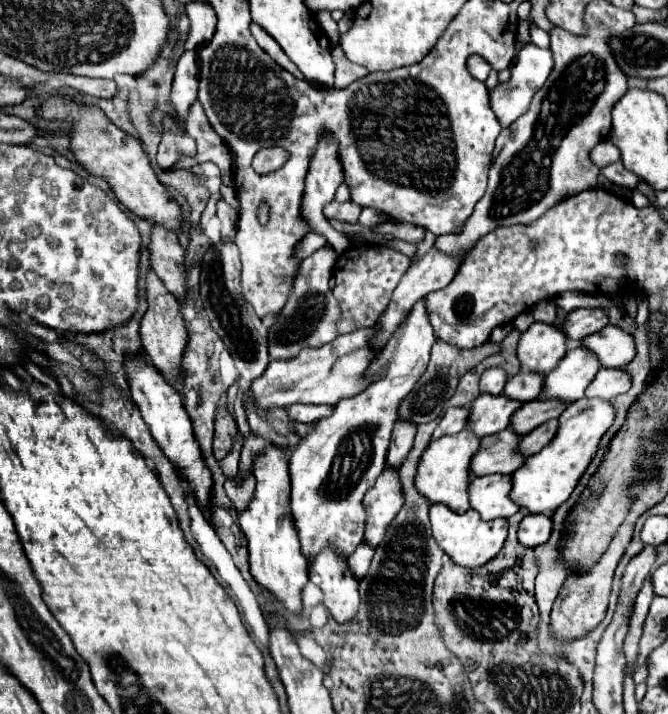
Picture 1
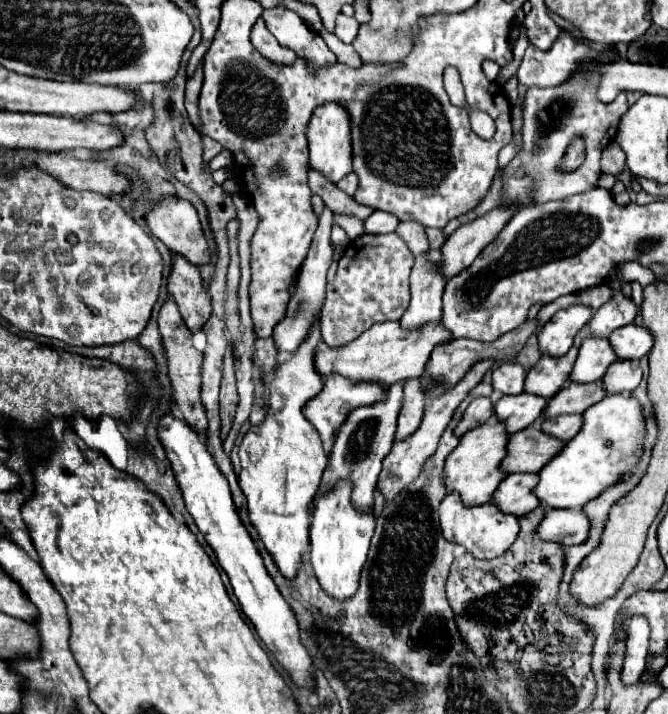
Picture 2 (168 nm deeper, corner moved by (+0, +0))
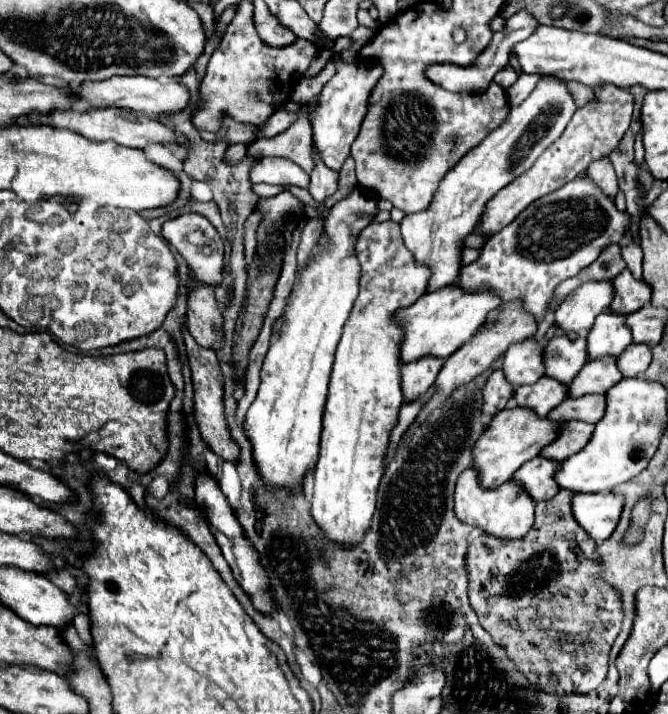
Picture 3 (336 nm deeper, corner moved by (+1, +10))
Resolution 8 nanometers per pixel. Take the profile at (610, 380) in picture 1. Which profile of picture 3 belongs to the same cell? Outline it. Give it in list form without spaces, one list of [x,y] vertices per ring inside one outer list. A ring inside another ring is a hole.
[[[629,345],[619,357],[617,367],[623,377],[641,377],[651,363],[651,349],[647,345]]]

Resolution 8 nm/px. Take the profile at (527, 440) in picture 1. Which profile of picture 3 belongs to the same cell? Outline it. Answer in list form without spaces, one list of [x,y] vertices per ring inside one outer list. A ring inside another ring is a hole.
[[[585,395],[579,399],[567,397],[561,405],[551,409],[547,419],[565,423],[565,421],[585,421],[585,423],[597,423],[599,417],[603,417],[605,401],[603,395]]]

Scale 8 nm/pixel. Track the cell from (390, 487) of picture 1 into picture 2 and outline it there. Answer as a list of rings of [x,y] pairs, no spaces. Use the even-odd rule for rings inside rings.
[[[488,359],[488,363],[476,363],[476,367],[472,367],[472,371],[468,371],[468,375],[464,375],[464,379],[462,379],[456,387],[452,387],[452,391],[448,391],[448,395],[442,395],[440,399],[432,399],[432,403],[426,403],[424,417],[422,417],[422,423],[420,423],[420,427],[416,429],[416,433],[412,433],[408,439],[394,441],[390,455],[384,459],[384,467],[382,467],[382,473],[380,473],[380,479],[378,479],[378,489],[382,491],[382,495],[384,495],[386,501],[394,499],[408,483],[412,483],[412,481],[420,475],[420,471],[422,471],[426,459],[436,451],[438,441],[440,441],[440,435],[442,435],[444,429],[448,427],[448,423],[450,423],[450,419],[452,419],[456,407],[458,407],[458,405],[466,399],[466,395],[482,381],[484,373],[486,373],[492,365],[494,365],[492,359]]]

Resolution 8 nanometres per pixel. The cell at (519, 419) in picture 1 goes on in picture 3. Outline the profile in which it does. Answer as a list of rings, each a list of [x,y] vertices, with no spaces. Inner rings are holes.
[[[599,357],[599,361],[587,361],[569,385],[569,397],[583,397],[589,393],[605,393],[623,375],[615,365],[615,357]]]

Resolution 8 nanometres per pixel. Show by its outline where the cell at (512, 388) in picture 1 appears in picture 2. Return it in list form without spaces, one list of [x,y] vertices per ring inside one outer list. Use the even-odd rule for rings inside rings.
[[[572,347],[562,357],[542,355],[540,361],[528,371],[524,391],[552,399],[568,383],[568,371],[572,371],[572,363],[576,361],[576,355],[578,355],[578,347]]]

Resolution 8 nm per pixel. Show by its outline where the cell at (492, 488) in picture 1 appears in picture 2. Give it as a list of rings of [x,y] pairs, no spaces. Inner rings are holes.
[[[510,473],[498,485],[492,503],[496,503],[506,513],[524,517],[540,505],[532,491],[532,487],[536,487],[538,481],[540,479],[536,473]]]

